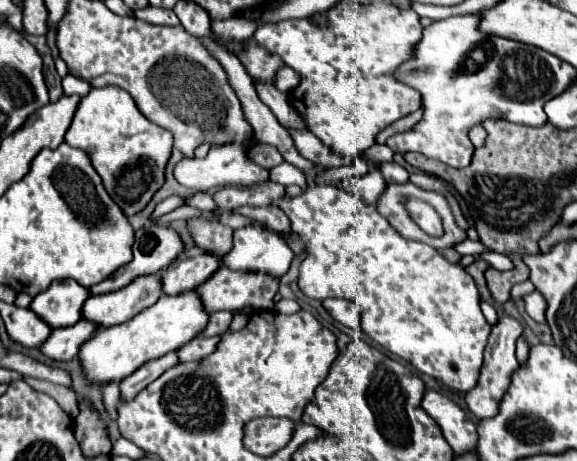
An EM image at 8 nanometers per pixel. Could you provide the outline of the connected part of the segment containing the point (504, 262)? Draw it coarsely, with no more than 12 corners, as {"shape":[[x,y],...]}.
{"shape":[[497,252],[481,254],[495,270],[513,270],[513,262]]}

